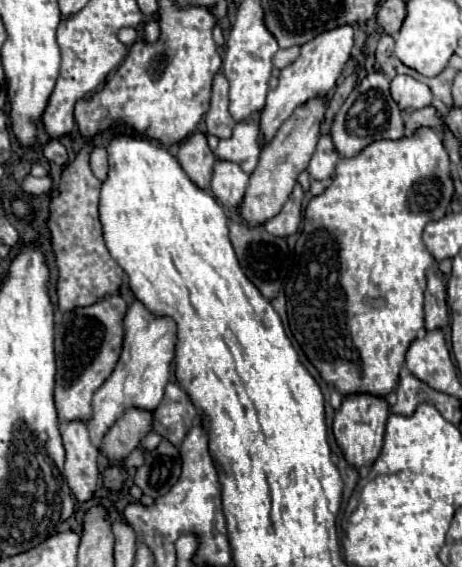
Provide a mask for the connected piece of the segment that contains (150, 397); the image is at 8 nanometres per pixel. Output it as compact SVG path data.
M139 300L131 304L125 314L125 342L121 358L113 370L113 374L105 380L105 384L93 396L93 416L89 420L89 438L95 448L101 446L101 440L109 432L109 428L129 410L139 408L153 412L165 392L165 384L169 382L173 348L175 348L175 322L167 316L151 314Z

